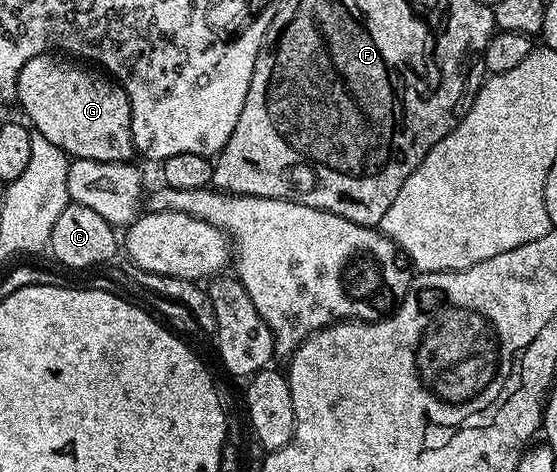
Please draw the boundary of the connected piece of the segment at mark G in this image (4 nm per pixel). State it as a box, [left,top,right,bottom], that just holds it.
[17,54,136,162]

